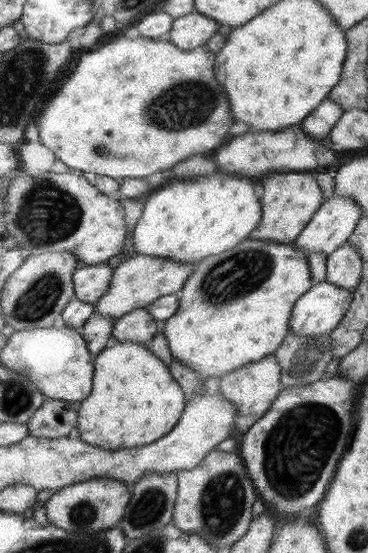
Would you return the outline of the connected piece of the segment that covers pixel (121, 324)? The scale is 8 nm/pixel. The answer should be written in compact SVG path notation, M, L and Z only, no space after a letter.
M141 307L116 319L112 335L118 342L148 345L159 330L156 320L148 313L146 307Z

